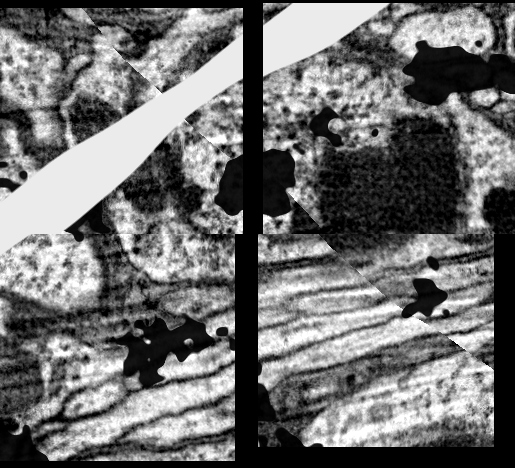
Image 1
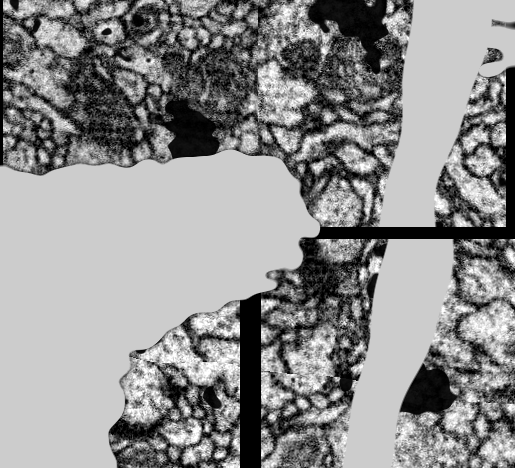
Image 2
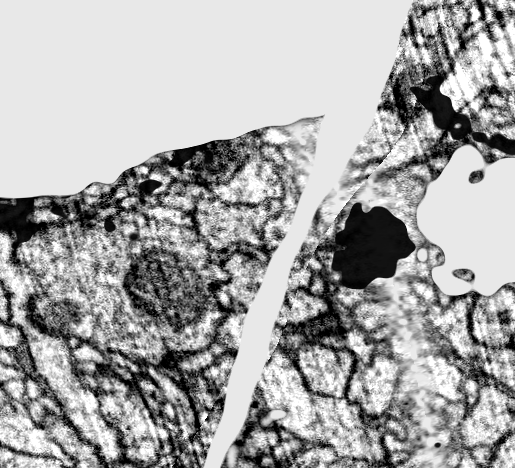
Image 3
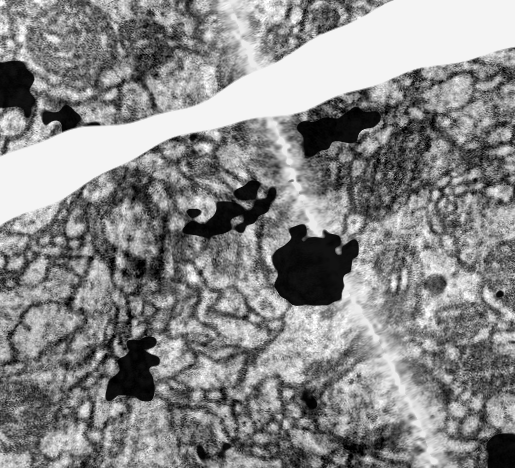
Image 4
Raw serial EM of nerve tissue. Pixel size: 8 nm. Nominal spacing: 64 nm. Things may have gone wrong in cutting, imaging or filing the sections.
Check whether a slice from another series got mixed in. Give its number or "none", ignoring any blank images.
1

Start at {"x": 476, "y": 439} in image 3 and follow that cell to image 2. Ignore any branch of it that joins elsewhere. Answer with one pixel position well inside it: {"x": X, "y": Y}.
{"x": 502, "y": 444}

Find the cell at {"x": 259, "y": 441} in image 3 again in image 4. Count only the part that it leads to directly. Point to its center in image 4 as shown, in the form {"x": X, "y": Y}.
{"x": 267, "y": 401}

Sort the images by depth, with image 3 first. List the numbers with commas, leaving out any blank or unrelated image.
3, 2, 4

